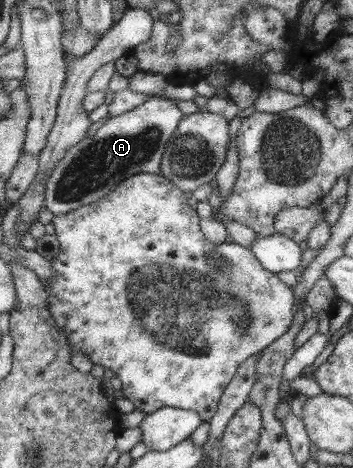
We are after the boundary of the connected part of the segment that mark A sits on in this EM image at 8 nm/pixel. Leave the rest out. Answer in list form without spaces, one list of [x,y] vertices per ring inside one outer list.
[[[146,98],[126,113],[111,117],[91,137],[84,137],[80,144],[68,150],[58,162],[46,183],[44,208],[53,215],[60,215],[94,203],[112,193],[118,184],[139,173],[160,174],[161,159],[166,145],[184,113],[170,101]]]

